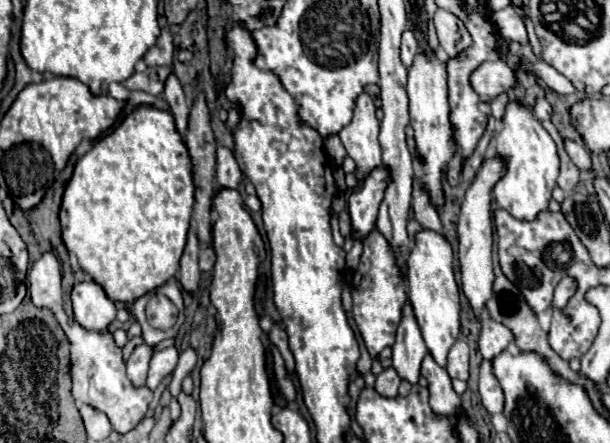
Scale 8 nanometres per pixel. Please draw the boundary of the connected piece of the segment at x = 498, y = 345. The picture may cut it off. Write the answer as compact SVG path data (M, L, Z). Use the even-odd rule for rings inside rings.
M490 317L482 319L482 331L480 331L480 353L484 359L494 359L498 357L502 351L508 349L508 345L514 343L514 335L508 327L504 327L502 323L492 321Z

